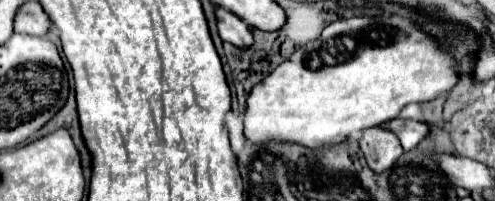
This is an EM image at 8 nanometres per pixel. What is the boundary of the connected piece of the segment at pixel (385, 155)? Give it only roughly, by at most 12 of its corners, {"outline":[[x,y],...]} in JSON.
{"outline":[[380,126],[364,130],[360,148],[374,172],[404,152],[398,136]]}

